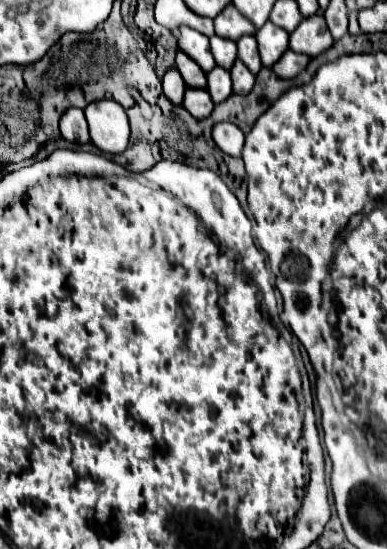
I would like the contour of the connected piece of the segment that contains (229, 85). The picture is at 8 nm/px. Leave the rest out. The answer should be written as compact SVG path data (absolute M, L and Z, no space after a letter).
M215 66L209 74L207 74L207 92L211 94L213 102L219 104L225 98L229 98L233 94L233 82L231 82L231 74L227 70L223 70L221 66Z

